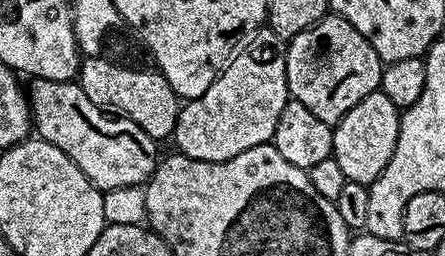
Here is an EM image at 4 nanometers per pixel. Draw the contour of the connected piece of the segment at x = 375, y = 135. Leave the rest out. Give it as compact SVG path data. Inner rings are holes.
M376 90L361 98L361 102L357 102L357 106L353 106L353 110L349 110L349 114L345 114L343 119L334 125L333 155L349 180L369 186L381 174L381 170L385 170L397 146L400 115L400 109L395 108L383 92Z

